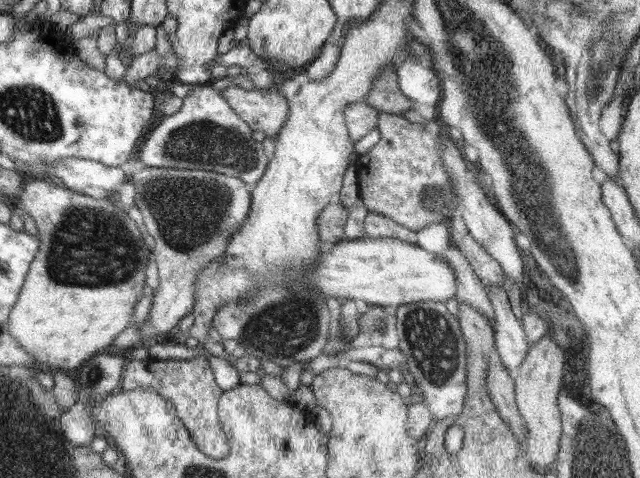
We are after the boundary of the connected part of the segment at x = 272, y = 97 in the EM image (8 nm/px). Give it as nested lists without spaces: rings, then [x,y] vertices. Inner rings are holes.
[[[278,85],[266,89],[247,91],[240,87],[222,90],[228,105],[254,130],[264,131],[266,136],[277,136],[285,124],[289,105],[280,94]]]

